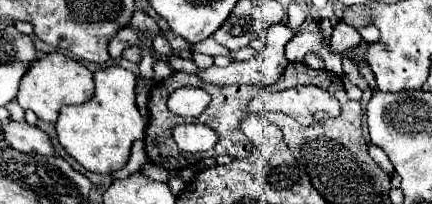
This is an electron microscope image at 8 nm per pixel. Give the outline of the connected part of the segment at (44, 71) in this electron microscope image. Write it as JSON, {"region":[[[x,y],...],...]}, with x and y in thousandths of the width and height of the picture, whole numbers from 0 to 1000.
{"region":[[[120,255],[120,265],[93,275],[74,314],[74,333],[65,333],[65,353],[56,363],[56,392],[46,392],[46,451],[37,490],[56,539],[74,539],[93,588],[125,608],[134,588],[144,520],[185,520],[204,500],[213,471],[218,471],[213,353],[176,294],[148,265]]]}

